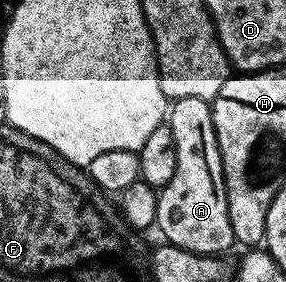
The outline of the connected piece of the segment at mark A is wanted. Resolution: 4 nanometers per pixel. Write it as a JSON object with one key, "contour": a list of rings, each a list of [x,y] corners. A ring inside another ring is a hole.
{"contour":[[[180,98],[168,108],[168,123],[172,136],[176,138],[176,174],[172,182],[158,192],[157,231],[162,231],[161,239],[184,250],[198,252],[201,256],[226,254],[236,241],[232,234],[232,222],[228,218],[228,198],[224,186],[224,166],[220,158],[220,146],[216,142],[216,126],[212,122],[211,101],[204,98]]]}

